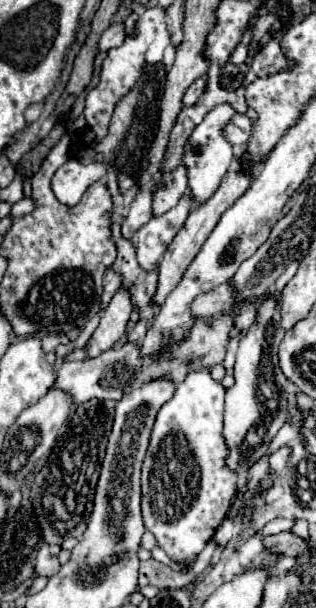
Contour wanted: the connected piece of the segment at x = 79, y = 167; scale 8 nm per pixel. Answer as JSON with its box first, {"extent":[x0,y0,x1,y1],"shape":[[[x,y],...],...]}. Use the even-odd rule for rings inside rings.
{"extent":[53,158,107,206],"shape":[[[69,158],[53,176],[53,192],[59,202],[67,206],[75,206],[83,192],[89,188],[89,184],[101,180],[107,174],[107,168],[103,162],[79,162],[77,158]]]}

